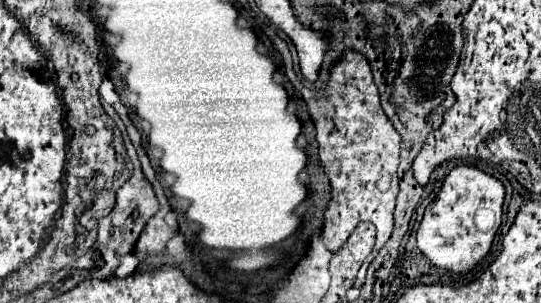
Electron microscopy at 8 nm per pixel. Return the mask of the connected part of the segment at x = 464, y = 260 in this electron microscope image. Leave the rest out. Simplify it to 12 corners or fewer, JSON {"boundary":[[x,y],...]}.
{"boundary":[[454,167],[424,211],[416,247],[470,271],[502,223],[504,185]]}

